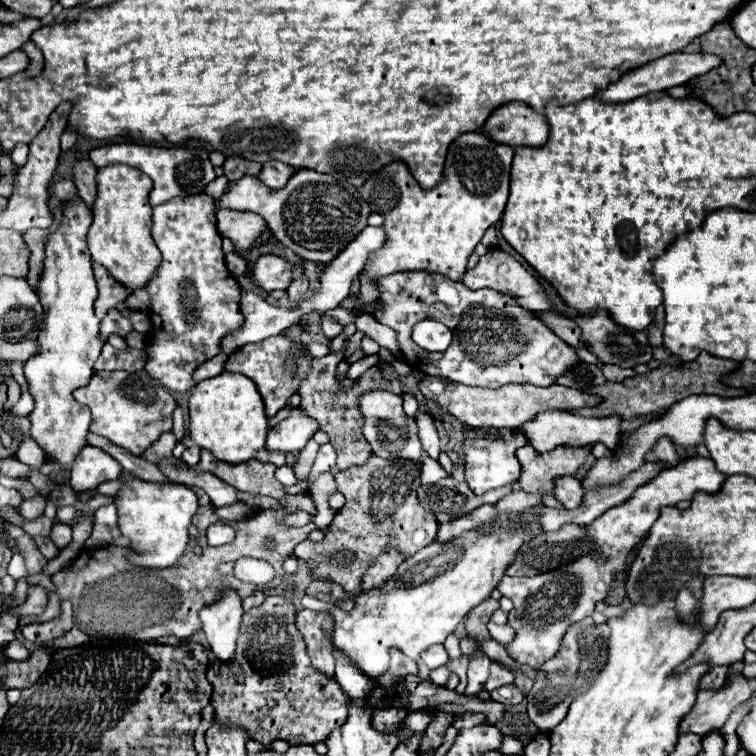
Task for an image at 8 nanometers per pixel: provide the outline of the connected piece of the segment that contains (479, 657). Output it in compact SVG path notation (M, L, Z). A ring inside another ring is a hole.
M478 651L476 655L472 655L470 665L468 665L468 687L466 687L466 695L478 695L484 689L484 683L488 679L488 667L490 667L490 659Z

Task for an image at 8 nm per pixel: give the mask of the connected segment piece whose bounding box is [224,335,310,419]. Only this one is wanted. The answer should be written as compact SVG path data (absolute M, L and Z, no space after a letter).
M276 335L276 337L268 337L260 343L252 343L252 345L244 345L242 349L234 351L226 365L224 371L228 373L242 373L248 379L252 379L262 395L264 401L264 409L266 409L266 417L272 419L288 401L290 395L296 393L300 381L308 375L310 371L310 357L306 355L306 347L300 343L292 343L288 337L284 335Z

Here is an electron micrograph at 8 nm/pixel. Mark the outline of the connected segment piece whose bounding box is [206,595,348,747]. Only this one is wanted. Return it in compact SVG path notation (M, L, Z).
M268 595L260 607L244 613L234 659L228 665L216 661L206 673L214 687L214 719L246 727L250 737L266 747L274 739L314 745L348 719L348 695L340 691L336 679L326 679L312 667L294 619L296 609L286 597Z

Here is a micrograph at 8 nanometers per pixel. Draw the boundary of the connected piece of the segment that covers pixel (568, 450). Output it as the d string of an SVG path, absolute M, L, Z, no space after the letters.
M524 445L516 451L516 457L522 465L518 485L526 493L550 491L554 487L552 479L574 475L588 453L590 447L556 447L548 453L538 453L530 445Z

